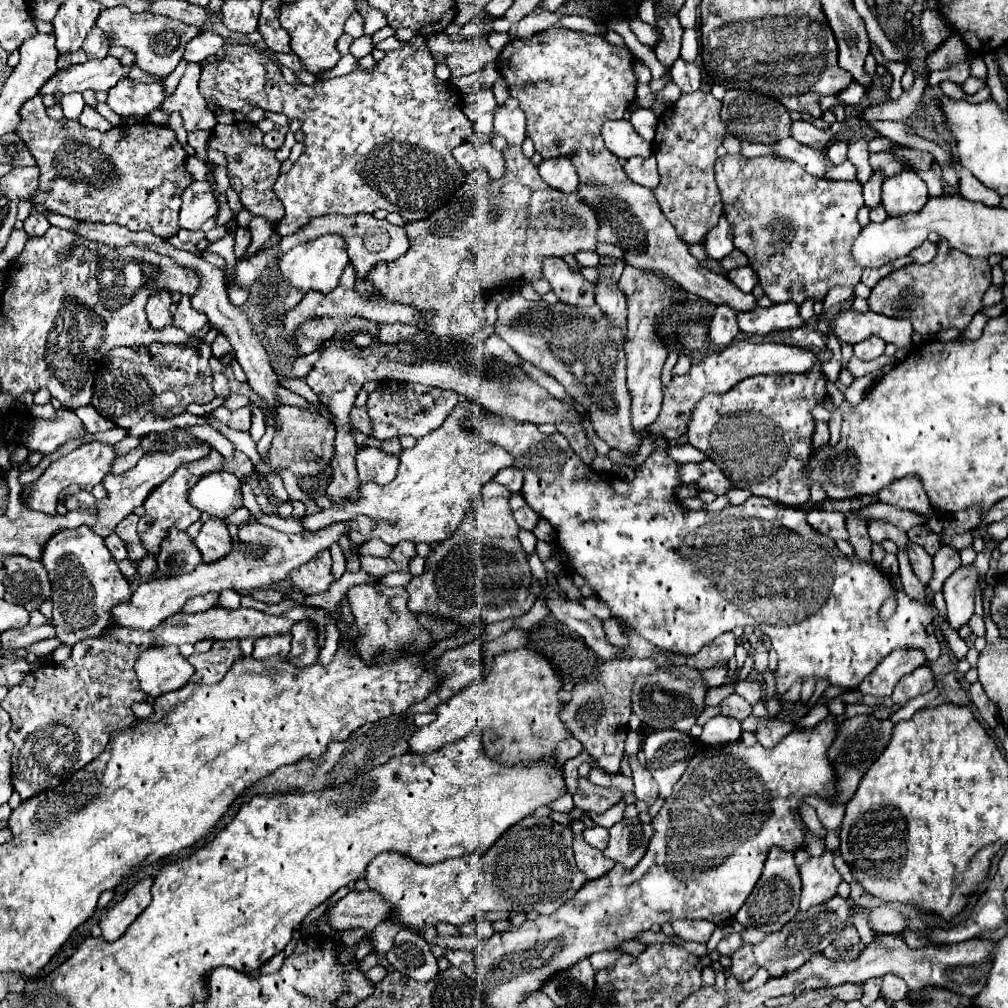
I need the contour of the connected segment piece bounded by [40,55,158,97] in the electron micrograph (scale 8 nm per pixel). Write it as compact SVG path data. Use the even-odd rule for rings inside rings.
M104 57L104 59L92 59L80 65L72 65L68 69L56 71L40 89L40 95L68 95L68 93L80 93L86 89L94 91L110 91L118 83L120 77L132 77L134 81L156 81L158 77L144 73L136 65L122 67L116 57Z

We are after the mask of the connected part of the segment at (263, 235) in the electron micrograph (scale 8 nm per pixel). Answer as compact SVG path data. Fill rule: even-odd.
M254 216L249 223L248 229L251 233L252 241L246 253L255 253L274 233L275 227L268 224L267 220L261 216Z

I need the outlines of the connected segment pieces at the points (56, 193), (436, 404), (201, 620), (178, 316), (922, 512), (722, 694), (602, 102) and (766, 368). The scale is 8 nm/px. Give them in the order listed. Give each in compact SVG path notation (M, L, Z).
M40 95L26 101L20 115L22 121L18 125L18 135L24 139L40 167L40 187L32 199L34 203L46 205L50 211L78 221L118 223L132 231L150 231L164 239L178 233L178 209L182 205L180 193L184 193L194 177L186 169L188 153L170 127L140 121L132 125L124 123L112 127L108 133L100 133L96 129L84 129L78 121L50 119Z
M386 379L386 381L380 381L378 389L370 393L366 407L374 423L376 439L384 441L384 439L402 437L402 435L412 435L420 439L426 433L438 429L458 401L460 401L460 395L450 389L436 389L436 387L424 387L420 383L404 383L404 381Z
M214 607L202 613L194 613L194 615L186 615L186 613L178 613L174 617L168 617L160 627L156 627L156 635L164 635L166 639L178 639L178 645L182 643L196 643L200 639L216 639L216 641L224 641L224 639L246 639L246 637L268 637L268 635L276 635L276 633L290 633L292 631L292 621L284 615L266 615L254 609L222 609L222 607Z
M184 295L184 297L180 299L180 303L178 303L178 311L174 313L174 327L182 329L188 337L192 337L192 335L196 335L196 333L202 329L202 325L204 325L206 321L208 321L208 319L206 319L202 313L198 313L196 309L192 309L190 297Z
M904 477L900 481L892 481L888 487L884 487L878 493L878 499L882 503L886 503L886 505L914 511L924 521L928 521L932 517L930 501L928 501L928 497L926 497L926 493L922 489L920 479L916 479L916 477Z
M734 684L723 685L716 688L709 688L705 697L706 707L719 705L722 699L724 699L728 695L731 695L733 692Z
M554 25L552 29L536 33L534 37L508 41L498 57L498 71L504 75L510 95L520 101L520 109L526 113L526 119L528 119L526 131L528 131L528 137L534 141L536 151L544 159L562 157L570 153L574 155L574 165L576 165L576 171L580 173L578 193L598 213L598 219L600 219L598 241L600 243L612 243L612 245L622 247L624 261L628 265L636 269L666 273L674 281L678 281L688 293L704 297L710 303L730 305L736 311L754 311L756 309L754 295L742 293L724 275L708 271L688 253L686 243L676 235L676 229L670 225L670 221L664 217L662 209L658 207L654 191L632 183L626 177L622 165L618 163L618 157L612 155L602 141L600 131L602 131L604 121L612 117L622 117L628 105L636 97L638 81L636 81L632 63L634 63L634 57L626 45L612 45L602 35L570 31L570 29L564 29L562 25Z
M736 341L728 345L722 353L714 353L700 361L698 365L692 365L692 369L686 375L674 377L670 387L664 389L664 403L658 419L648 427L650 433L662 435L668 441L678 439L686 431L686 423L690 419L692 409L706 393L726 393L736 383L740 383L746 377L754 375L770 375L770 373L804 373L812 365L818 363L818 355L810 349L792 347L784 343L748 343L748 341Z

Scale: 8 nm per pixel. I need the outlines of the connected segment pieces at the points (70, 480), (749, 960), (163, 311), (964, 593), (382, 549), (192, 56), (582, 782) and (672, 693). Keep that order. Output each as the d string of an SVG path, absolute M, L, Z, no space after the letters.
M98 441L86 443L86 445L78 447L78 449L74 449L72 453L68 453L66 457L60 457L54 463L50 463L50 467L36 481L32 481L28 485L22 485L22 503L26 507L34 509L34 511L44 511L44 513L54 515L56 505L58 505L58 497L66 487L70 487L70 485L86 487L88 483L90 485L100 483L102 477L110 471L112 461L114 461L112 445L104 445L104 443L98 443Z
M744 943L736 953L732 953L732 973L734 977L744 983L748 979L754 977L754 973L758 971L758 965L756 965L756 957L754 957L754 951L752 951L752 943Z
M160 291L148 299L146 305L146 315L152 325L152 329L164 329L172 323L172 313L170 313L172 297L168 291Z
M972 567L956 569L944 581L944 599L948 607L948 623L954 631L970 621L974 615L974 587L978 585L978 575Z
M372 537L370 541L366 541L364 545L360 545L359 554L361 556L374 556L385 558L392 553L390 545L384 545L384 541L376 541L376 537Z
M202 31L200 37L194 37L184 51L184 59L192 61L192 63L202 63L206 61L206 57L216 55L220 49L224 49L226 41L224 37L220 37L218 33L212 31Z
M578 777L578 789L574 793L574 805L578 809L590 811L592 815L600 815L622 799L622 791L604 789L590 783L586 777Z
M688 667L660 669L660 673L650 677L638 677L632 693L632 709L642 719L644 725L652 729L678 729L690 731L696 723L696 715L704 709L704 681L698 671Z

